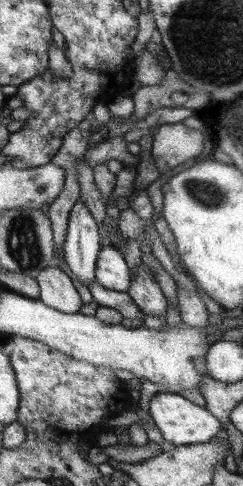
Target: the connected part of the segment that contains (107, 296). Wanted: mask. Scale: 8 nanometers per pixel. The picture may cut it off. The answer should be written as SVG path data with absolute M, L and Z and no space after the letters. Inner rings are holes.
M93 279L88 284L88 288L98 305L117 310L123 318L137 319L145 322L143 312L141 312L128 292L117 292L105 288L97 282L97 279Z

